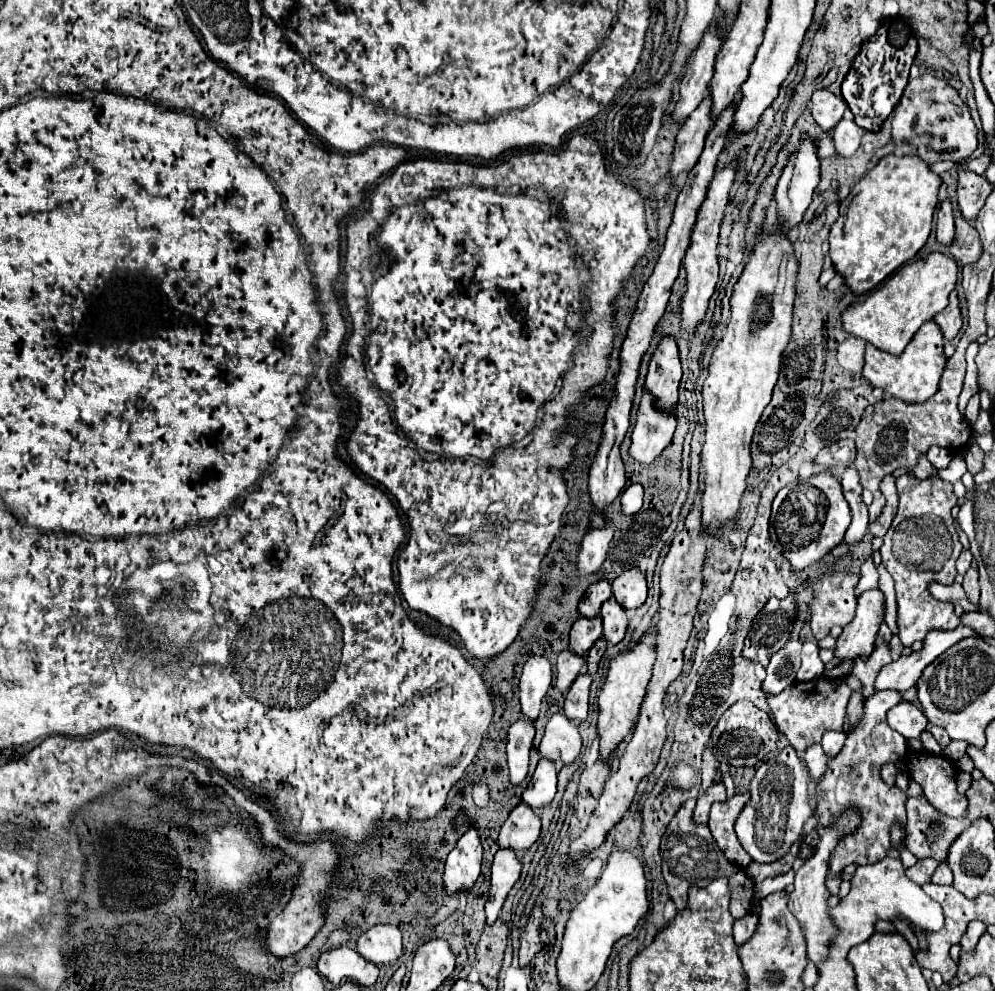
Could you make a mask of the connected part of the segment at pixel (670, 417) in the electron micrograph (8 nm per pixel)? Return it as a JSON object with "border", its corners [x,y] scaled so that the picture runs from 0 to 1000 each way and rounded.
{"border":[[[648,395],[640,417],[638,433],[634,437],[632,459],[644,469],[654,469],[674,447],[676,435],[678,419],[662,415],[656,407],[656,401]]]}

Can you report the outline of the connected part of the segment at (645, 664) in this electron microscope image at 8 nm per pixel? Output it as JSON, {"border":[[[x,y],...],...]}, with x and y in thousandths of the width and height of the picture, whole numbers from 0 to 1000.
{"border":[[[654,629],[654,633],[646,639],[646,643],[634,655],[622,659],[612,671],[610,687],[602,699],[602,730],[600,730],[606,764],[618,760],[622,756],[622,750],[626,750],[628,744],[634,740],[644,707],[650,699],[650,689],[654,685],[654,675],[658,669],[658,649],[660,649],[660,637],[658,631]]]}

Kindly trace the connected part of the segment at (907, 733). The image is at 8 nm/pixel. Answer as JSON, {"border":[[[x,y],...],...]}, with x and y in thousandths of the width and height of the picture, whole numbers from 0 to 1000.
{"border":[[[904,709],[891,719],[891,728],[895,736],[906,740],[910,746],[924,744],[926,738],[932,734],[932,724],[922,715],[920,709]]]}

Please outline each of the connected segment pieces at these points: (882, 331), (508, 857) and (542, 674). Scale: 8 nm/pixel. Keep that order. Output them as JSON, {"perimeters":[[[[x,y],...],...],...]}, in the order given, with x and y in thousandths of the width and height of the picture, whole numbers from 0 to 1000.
{"perimeters":[[[[934,255],[930,261],[914,263],[885,290],[881,290],[867,306],[847,314],[847,332],[895,358],[904,358],[922,332],[952,310],[954,296],[960,292],[962,282],[964,269],[960,261],[948,255]]],[[[502,857],[493,871],[493,897],[491,897],[491,907],[487,911],[489,933],[495,933],[499,929],[502,919],[510,907],[510,901],[522,887],[522,881],[524,881],[524,871],[518,859]]],[[[538,661],[528,669],[526,681],[522,687],[522,705],[524,705],[524,717],[528,726],[540,728],[544,705],[554,691],[554,683],[556,679],[554,679],[552,665]]]]}

